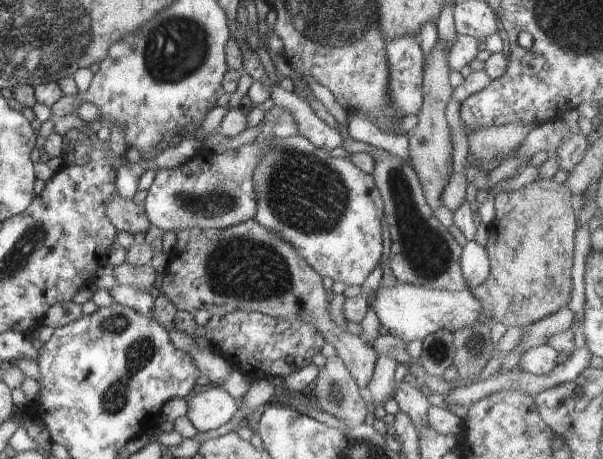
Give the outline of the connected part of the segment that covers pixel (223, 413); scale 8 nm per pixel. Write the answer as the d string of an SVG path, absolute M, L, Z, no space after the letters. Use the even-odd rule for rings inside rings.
M212 387L189 398L186 417L196 431L208 432L230 421L238 407L239 401L225 389Z

